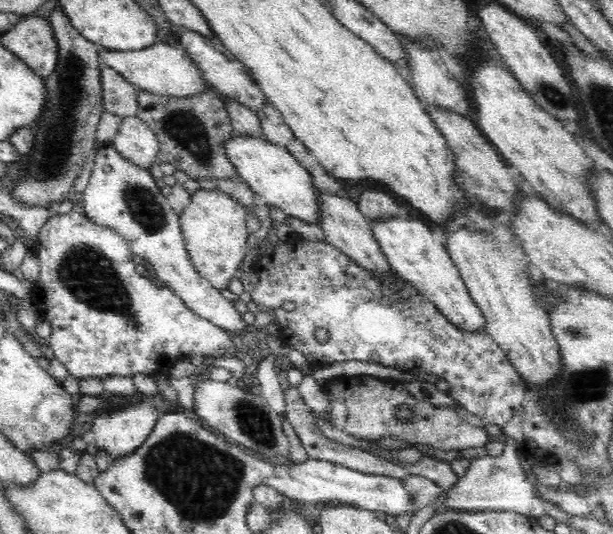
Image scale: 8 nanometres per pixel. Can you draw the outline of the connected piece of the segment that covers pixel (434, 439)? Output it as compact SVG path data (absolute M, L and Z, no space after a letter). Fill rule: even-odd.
M366 375L339 376L330 378L323 386L331 403L331 424L335 429L347 432L359 440L379 442L386 438L399 439L441 451L466 451L483 447L491 440L486 429L467 423L451 408L445 409L432 405L429 401L419 401L393 379L382 380ZM404 403L413 409L415 419L401 421L396 418L396 410Z

